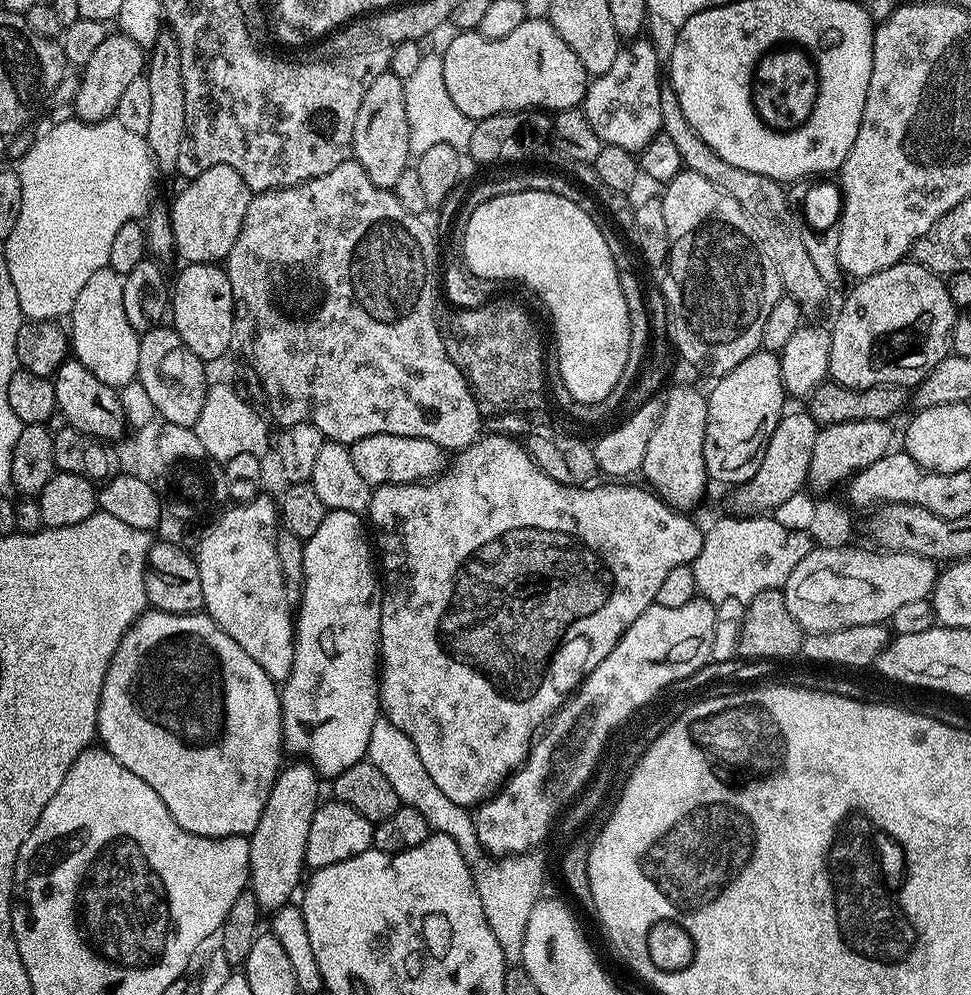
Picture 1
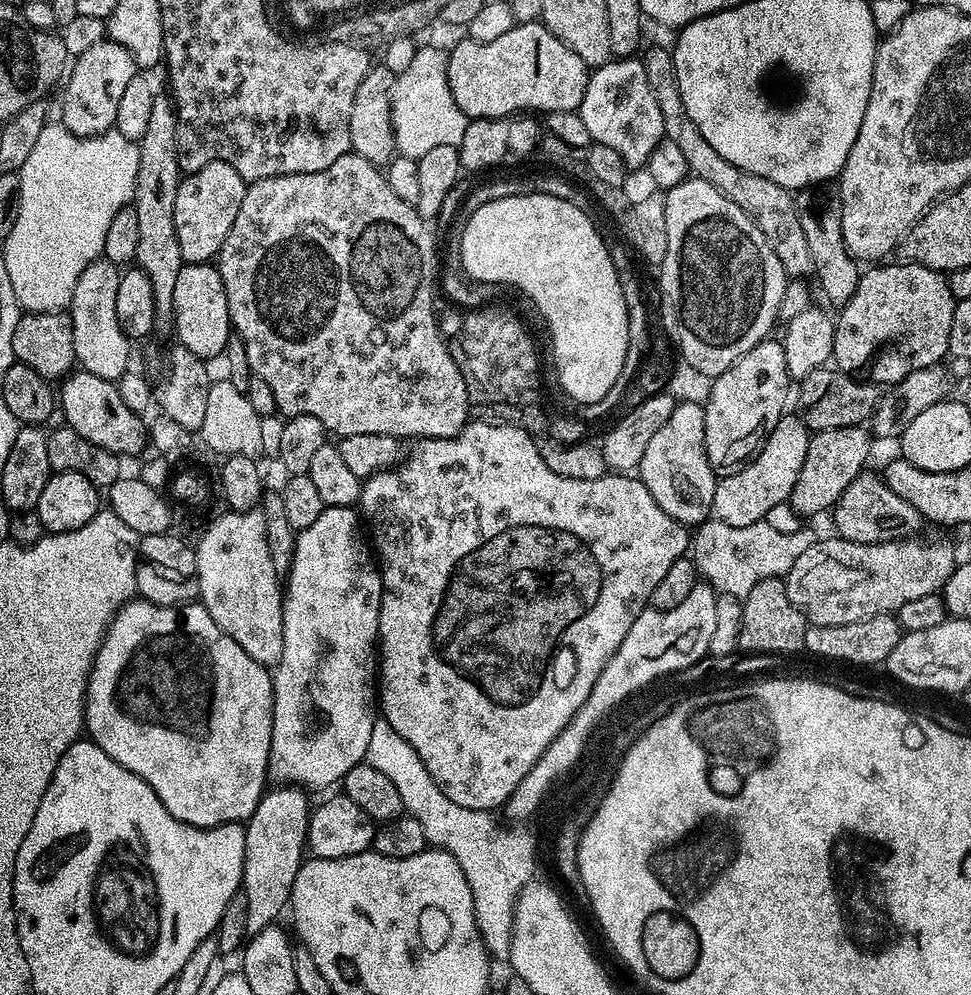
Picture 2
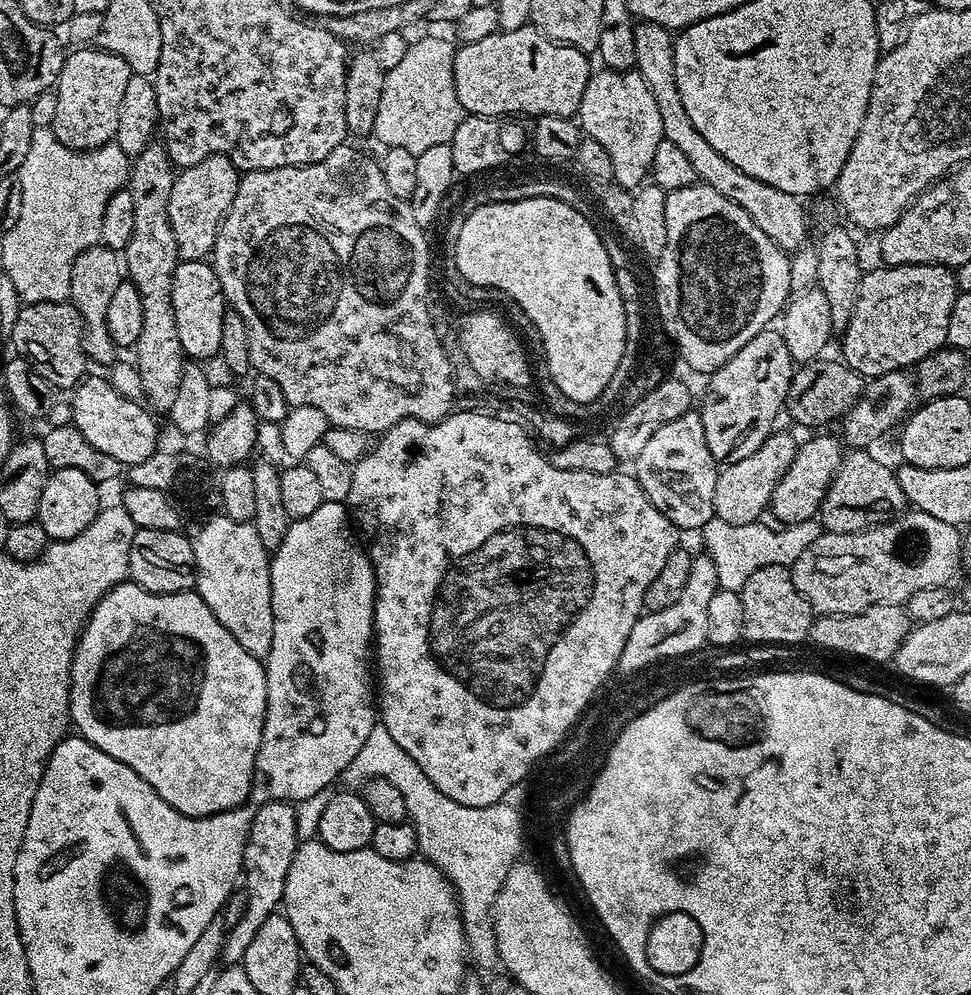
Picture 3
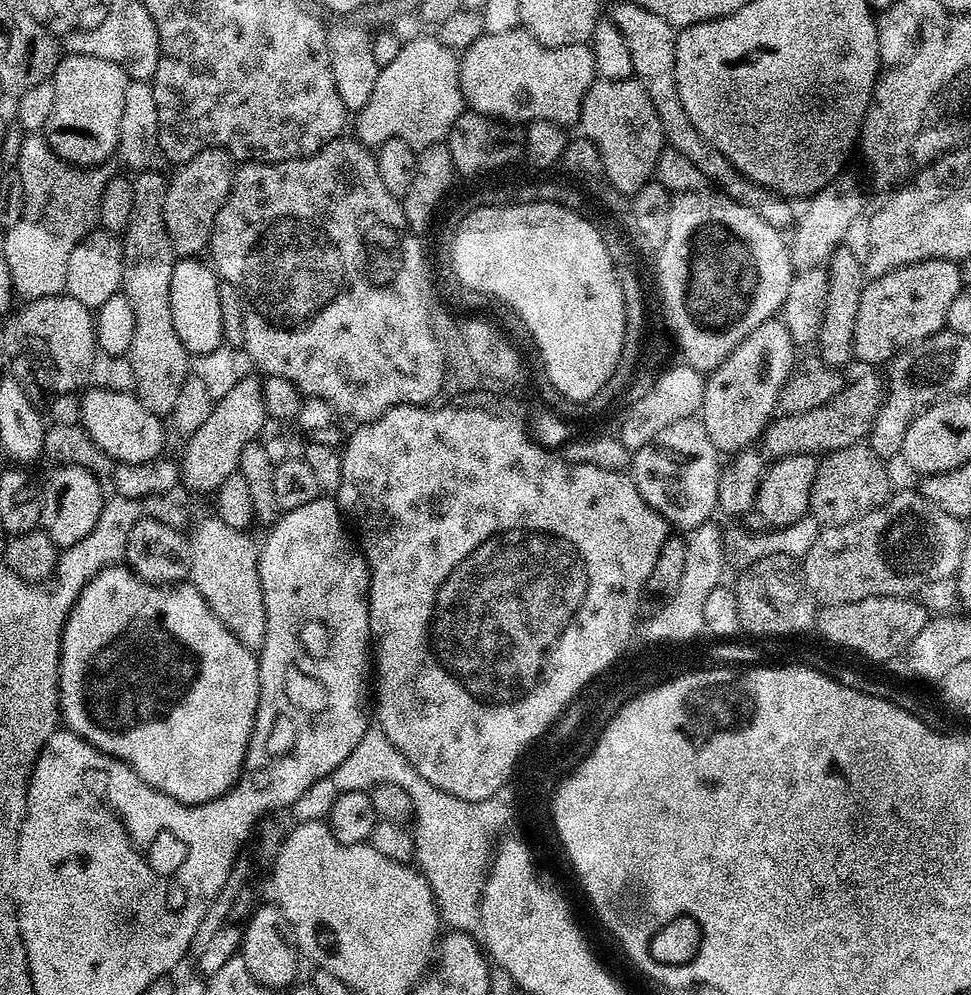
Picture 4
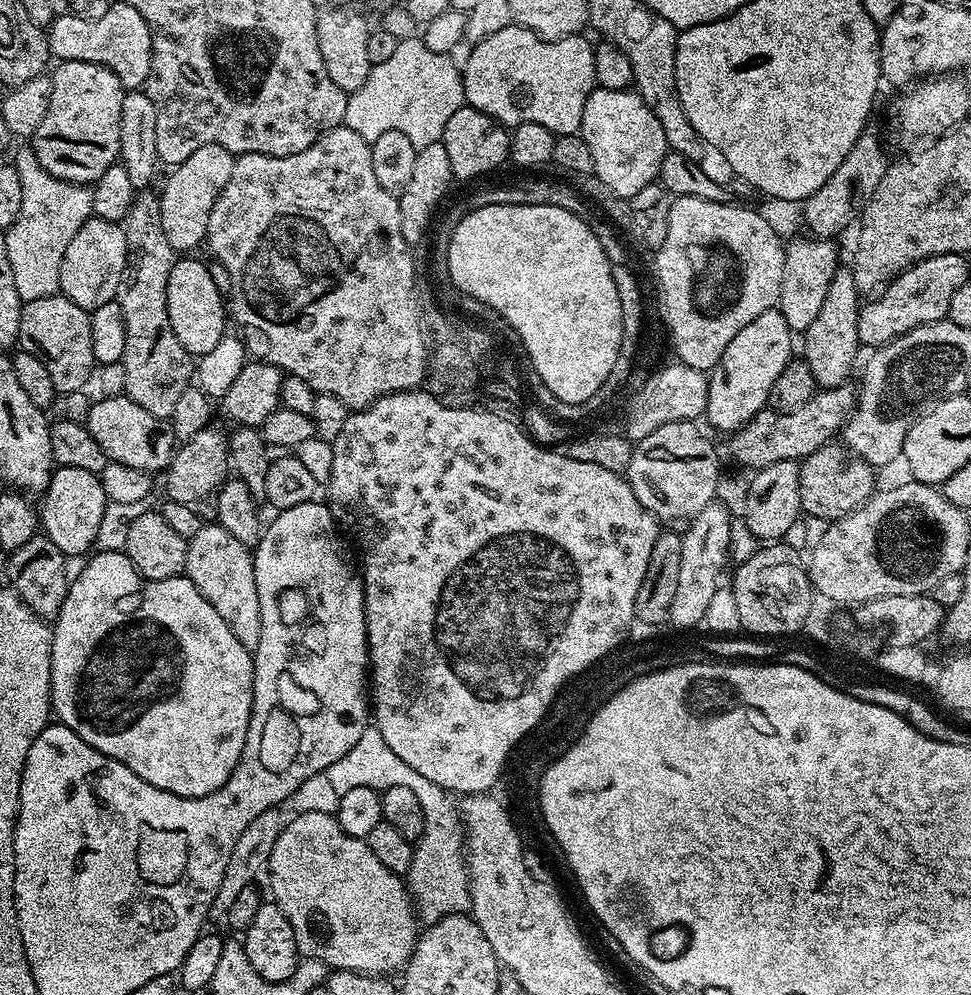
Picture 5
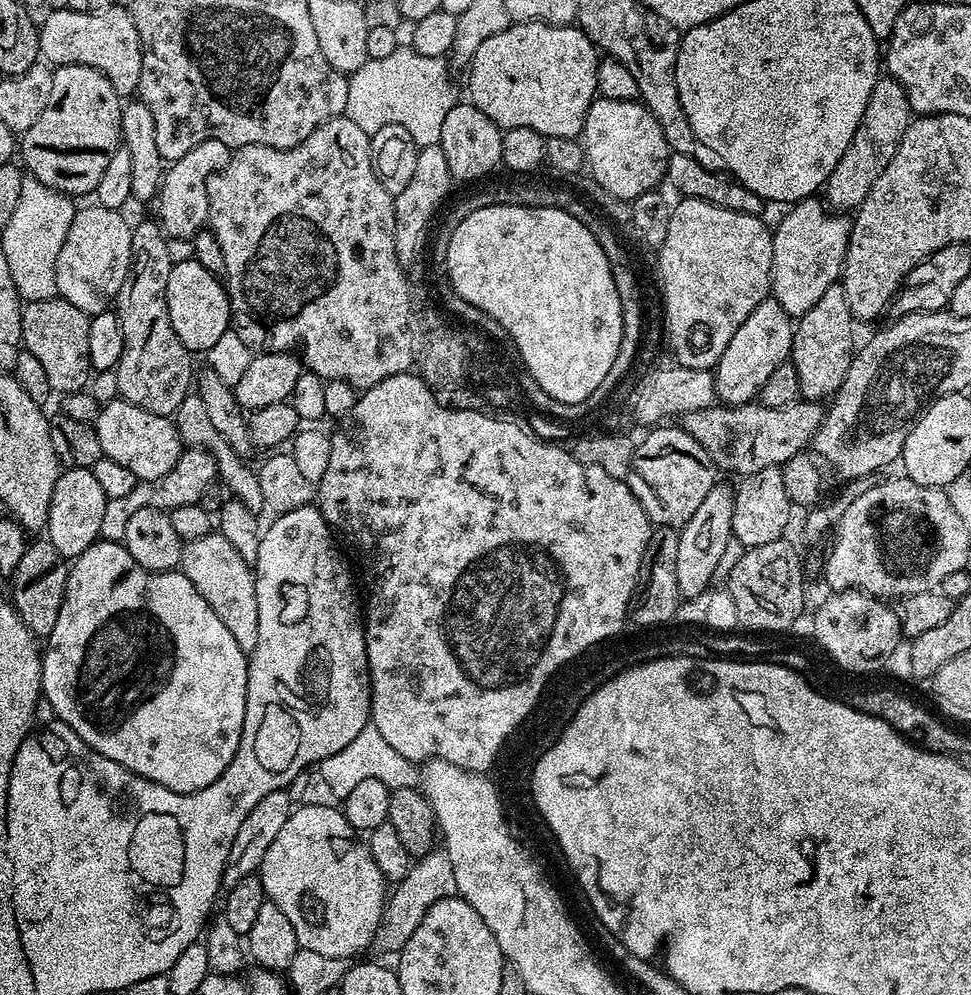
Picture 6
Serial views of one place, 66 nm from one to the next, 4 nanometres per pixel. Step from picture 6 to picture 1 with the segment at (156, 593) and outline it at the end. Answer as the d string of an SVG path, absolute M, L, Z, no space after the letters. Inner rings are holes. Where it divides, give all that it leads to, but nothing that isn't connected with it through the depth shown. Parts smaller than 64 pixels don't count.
M145 610L142 615L126 630L126 634L120 639L118 650L106 670L106 678L102 682L102 694L98 702L98 714L96 715L96 730L99 743L105 752L112 755L130 774L138 774L158 798L170 810L174 822L182 826L190 834L199 836L248 836L258 826L258 818L262 816L262 810L266 806L266 798L270 798L270 790L276 781L276 775L280 773L282 759L280 755L285 755L284 731L282 730L282 714L280 713L280 692L277 681L272 680L226 634L216 623L210 619L203 611L191 612L190 614L170 614L169 612L158 612L155 610Z

